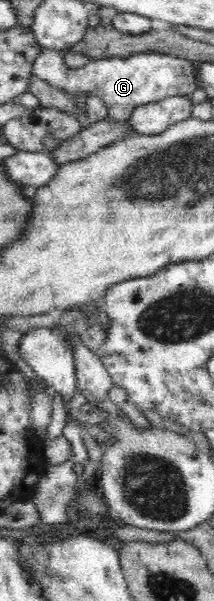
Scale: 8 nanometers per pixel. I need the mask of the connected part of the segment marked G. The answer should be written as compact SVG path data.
M43 48L32 71L39 79L72 96L95 95L107 106L107 118L122 122L130 119L133 108L175 97L191 95L198 88L197 62L163 52L141 52L128 56L89 60L83 67L69 68L57 50Z

